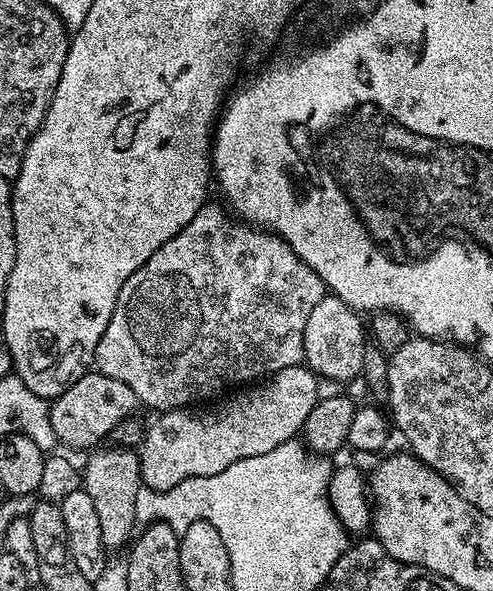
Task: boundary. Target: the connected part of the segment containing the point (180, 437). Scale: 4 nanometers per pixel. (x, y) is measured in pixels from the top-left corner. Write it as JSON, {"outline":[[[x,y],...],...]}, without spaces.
{"outline":[[[303,364],[297,366],[289,366],[285,370],[276,372],[264,379],[262,382],[256,383],[254,386],[244,387],[242,390],[236,391],[235,397],[232,400],[227,400],[224,404],[219,404],[215,408],[215,412],[203,412],[198,416],[195,410],[167,410],[156,418],[152,424],[146,429],[143,436],[141,447],[138,449],[139,465],[141,466],[141,474],[143,475],[144,485],[158,492],[169,490],[173,486],[177,486],[177,482],[185,482],[185,478],[197,478],[198,476],[208,476],[209,474],[221,474],[221,470],[225,470],[229,466],[233,466],[233,462],[241,462],[245,458],[253,458],[257,454],[269,454],[269,450],[275,449],[276,446],[281,446],[285,442],[296,439],[302,433],[305,426],[305,418],[309,418],[309,414],[313,410],[313,406],[319,403],[318,386],[320,377],[316,376],[310,368]]]}

